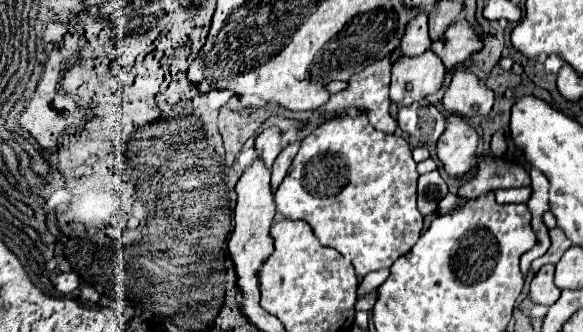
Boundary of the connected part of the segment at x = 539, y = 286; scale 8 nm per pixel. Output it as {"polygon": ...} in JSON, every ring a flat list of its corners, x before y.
{"polygon":[[547,264,533,278,533,282,531,282,531,300,535,304,551,306,551,304,555,304,559,300,561,290,555,286,553,274,555,274,555,264]]}

